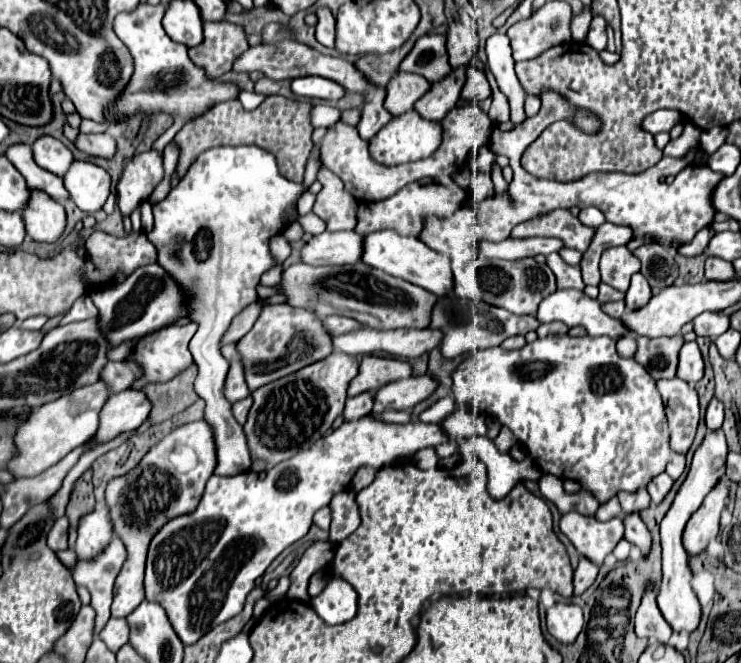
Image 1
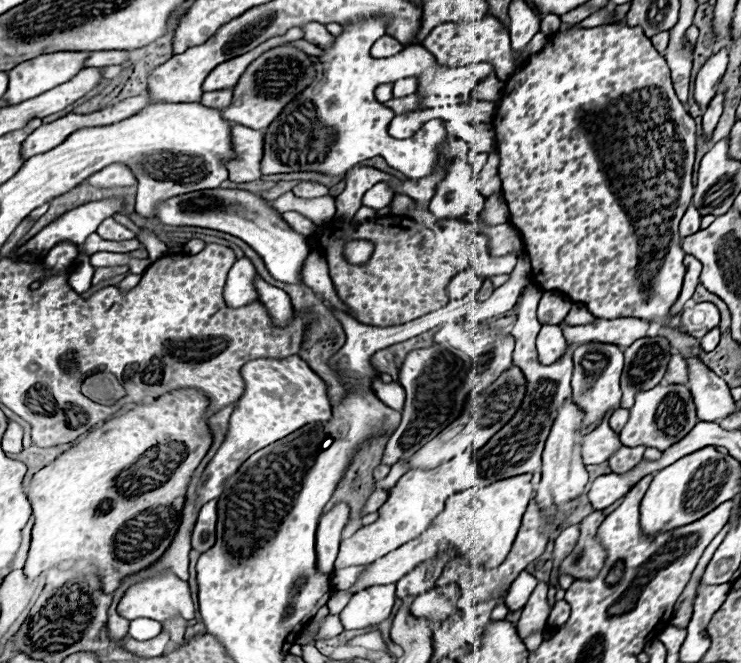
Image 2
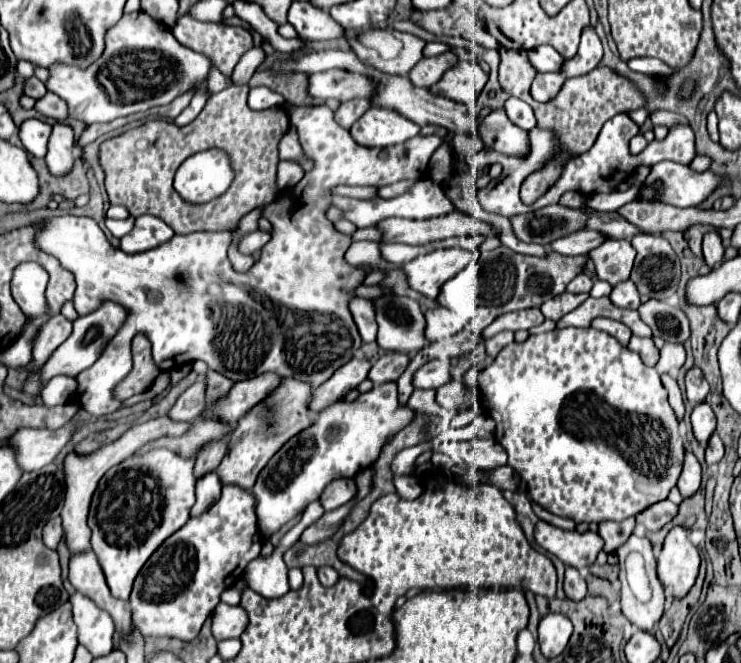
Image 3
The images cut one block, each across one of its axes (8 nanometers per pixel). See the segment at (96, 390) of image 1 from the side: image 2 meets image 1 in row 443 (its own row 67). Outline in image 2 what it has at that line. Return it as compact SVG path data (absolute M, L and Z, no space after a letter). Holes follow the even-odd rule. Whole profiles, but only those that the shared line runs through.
M54 52L52 56L38 56L8 72L10 84L4 98L10 104L20 104L28 98L40 96L74 78L88 60L88 52Z

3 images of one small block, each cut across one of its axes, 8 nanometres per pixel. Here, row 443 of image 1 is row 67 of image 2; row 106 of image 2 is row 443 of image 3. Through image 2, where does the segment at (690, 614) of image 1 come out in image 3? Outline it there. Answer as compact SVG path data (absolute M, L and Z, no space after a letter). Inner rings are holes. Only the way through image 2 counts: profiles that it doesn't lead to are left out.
M700 402L700 404L694 406L690 418L692 418L692 428L694 428L696 440L702 446L706 446L708 444L708 438L716 430L716 416L714 416L712 408L706 402Z

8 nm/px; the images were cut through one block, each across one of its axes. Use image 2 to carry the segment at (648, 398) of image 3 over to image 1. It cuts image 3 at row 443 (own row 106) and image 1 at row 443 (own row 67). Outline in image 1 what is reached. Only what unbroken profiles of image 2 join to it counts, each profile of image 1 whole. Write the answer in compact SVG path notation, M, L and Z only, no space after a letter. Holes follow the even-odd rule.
M564 334L538 338L522 350L504 350L500 346L478 350L454 370L450 394L458 406L494 416L508 426L542 472L554 474L560 480L578 480L600 502L610 500L620 490L636 492L646 486L666 470L672 454L656 380L634 358L620 358L616 340L610 336L572 338Z

